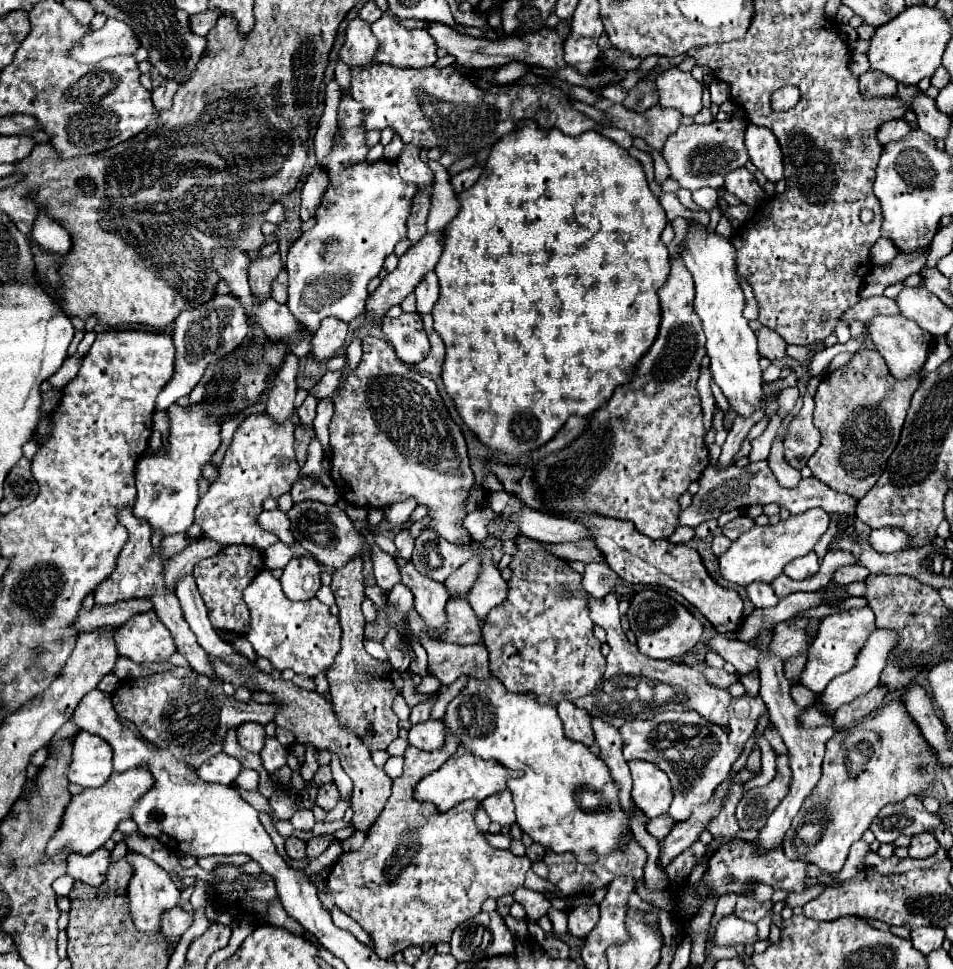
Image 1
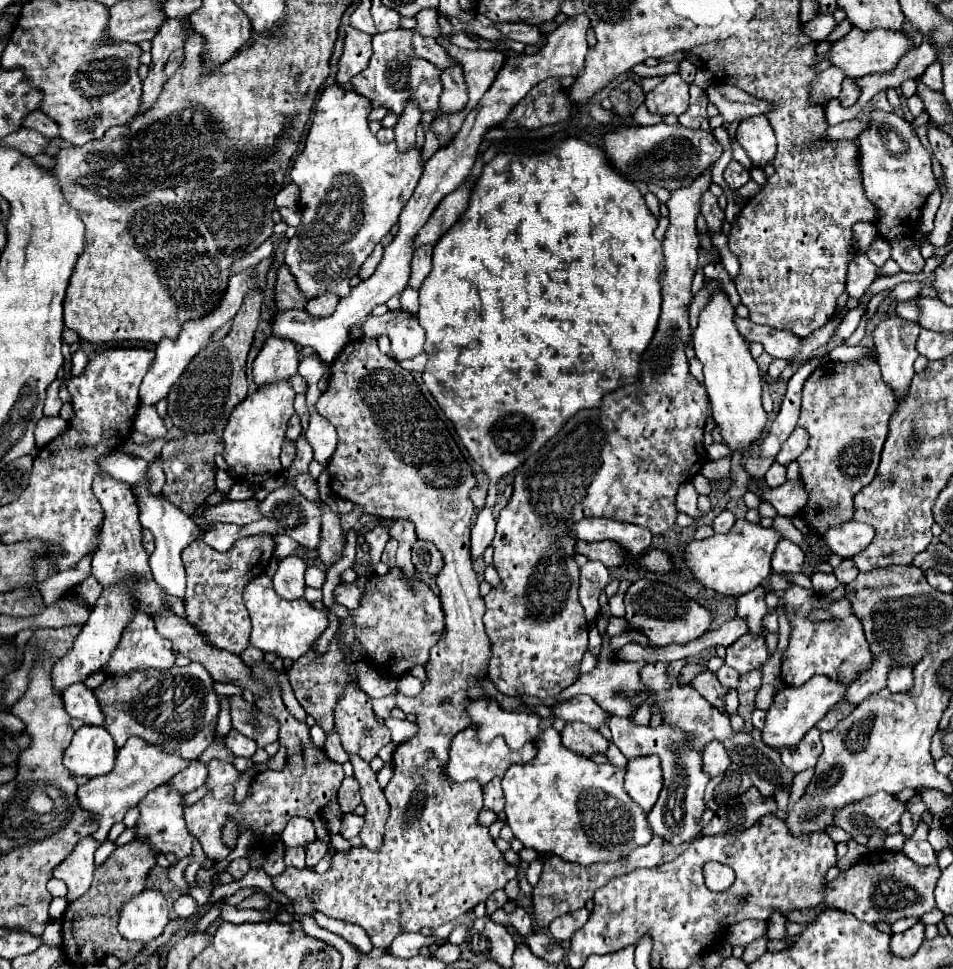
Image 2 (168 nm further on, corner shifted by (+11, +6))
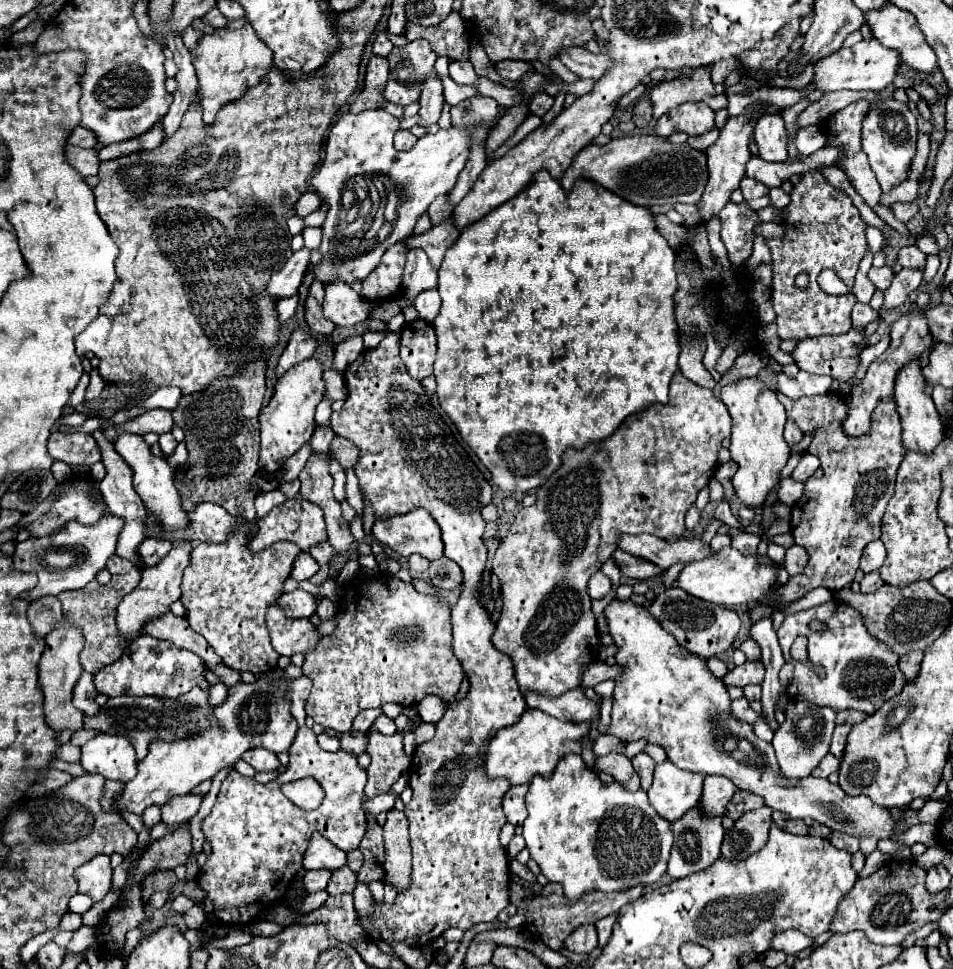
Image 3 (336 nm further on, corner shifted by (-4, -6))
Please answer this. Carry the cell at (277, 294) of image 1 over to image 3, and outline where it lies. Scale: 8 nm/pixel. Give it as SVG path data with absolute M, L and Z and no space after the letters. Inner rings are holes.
M315 280L309 288L309 296L307 296L307 302L305 302L305 318L307 318L311 332L329 336L333 332L335 324L323 316L323 308L321 308L323 296L325 296L325 290L321 288L321 282Z

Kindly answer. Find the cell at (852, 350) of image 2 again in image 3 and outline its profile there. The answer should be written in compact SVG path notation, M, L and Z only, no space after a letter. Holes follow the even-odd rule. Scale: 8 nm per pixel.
M909 312L905 316L901 316L897 322L891 324L889 348L869 364L865 378L851 388L847 404L849 404L849 412L847 418L841 422L843 432L847 436L867 436L869 428L871 428L871 414L875 410L875 406L879 402L887 402L893 400L893 386L895 386L895 378L899 374L899 370L903 366L907 366L913 360L919 360L925 352L929 352L937 342L931 336L931 330L927 326L927 318L923 312Z

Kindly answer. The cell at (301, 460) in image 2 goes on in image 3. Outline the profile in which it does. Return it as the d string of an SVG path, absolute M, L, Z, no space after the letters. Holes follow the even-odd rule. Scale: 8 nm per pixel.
M317 426L315 428L315 434L313 434L313 438L311 438L311 448L313 448L313 452L327 452L329 450L329 442L333 440L333 436L335 436L335 432L333 432L333 428L331 426Z

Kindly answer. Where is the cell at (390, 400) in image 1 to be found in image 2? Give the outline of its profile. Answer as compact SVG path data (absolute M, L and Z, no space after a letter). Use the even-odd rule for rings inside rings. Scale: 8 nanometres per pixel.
M358 338L346 344L342 354L330 366L328 390L320 396L316 410L338 432L338 448L326 466L330 474L330 488L336 496L354 502L358 508L358 512L350 512L340 518L344 534L362 514L376 512L376 516L382 518L408 518L416 526L418 538L434 542L444 556L444 568L436 576L436 584L440 588L440 600L446 614L446 630L444 638L440 638L440 642L430 650L428 666L424 666L428 682L424 682L422 692L418 696L396 694L396 708L416 714L418 734L400 744L394 752L394 774L384 788L384 796L390 804L390 818L384 826L380 850L366 850L362 844L352 846L346 852L336 852L324 874L310 868L286 868L272 880L274 888L284 892L288 898L300 900L310 896L318 912L358 924L366 930L374 948L388 950L398 934L420 932L422 928L434 930L446 922L452 922L470 912L478 902L484 902L494 890L504 888L516 878L516 866L504 860L504 854L496 848L488 828L482 828L476 820L482 810L482 786L478 782L454 784L442 778L442 766L448 760L450 740L458 734L458 730L464 730L470 724L464 710L468 704L466 690L476 684L480 676L486 676L490 656L490 640L482 624L484 600L478 592L478 578L470 560L470 516L474 506L468 492L476 486L476 478L446 430L446 424L436 416L434 408L420 392L414 376L400 368L392 358L384 356L374 338Z

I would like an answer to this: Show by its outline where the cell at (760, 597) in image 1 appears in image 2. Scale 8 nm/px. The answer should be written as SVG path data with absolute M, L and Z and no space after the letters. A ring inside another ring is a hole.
M758 586L756 590L750 590L748 594L740 594L740 598L736 598L738 616L746 618L748 624L750 624L750 632L752 634L758 634L758 636L764 634L762 618L768 612L766 602L764 602L764 596L766 596L766 588L764 586Z

